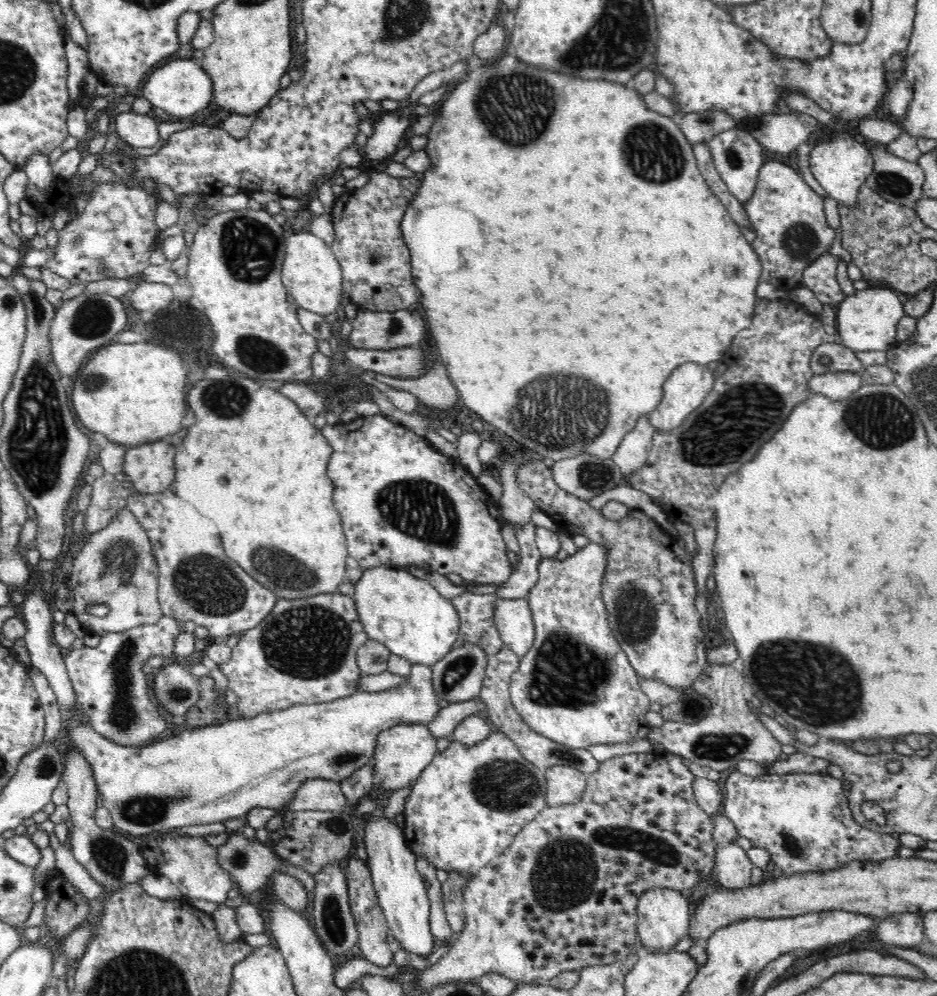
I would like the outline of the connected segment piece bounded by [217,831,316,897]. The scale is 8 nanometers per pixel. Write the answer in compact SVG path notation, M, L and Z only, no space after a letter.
M239 831L236 834L230 833L230 838L226 844L217 848L217 861L222 869L228 873L231 879L240 889L240 897L248 897L254 891L262 890L267 887L268 878L276 872L277 874L288 874L300 880L306 890L314 890L315 878L302 870L300 866L294 866L286 860L280 859L270 848L259 843L255 839L248 837L248 831Z

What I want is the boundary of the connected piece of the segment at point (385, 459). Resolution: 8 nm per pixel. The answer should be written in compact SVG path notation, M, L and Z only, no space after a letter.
M382 414L358 416L357 419L348 421L347 423L340 422L335 425L325 425L320 431L325 435L326 442L329 442L333 448L327 467L328 477L332 482L332 486L334 486L332 498L334 499L334 506L340 513L348 554L358 562L359 566L363 569L374 568L374 566L408 569L410 566L415 566L433 570L444 576L446 574L458 574L460 578L463 578L465 584L501 584L510 578L513 567L510 566L510 561L508 561L506 544L500 534L504 518L501 516L498 502L478 484L476 477L470 475L468 470L464 466L461 466L456 457L442 454L427 439L414 433L413 430L407 429L405 426L390 421L389 418L386 418Z

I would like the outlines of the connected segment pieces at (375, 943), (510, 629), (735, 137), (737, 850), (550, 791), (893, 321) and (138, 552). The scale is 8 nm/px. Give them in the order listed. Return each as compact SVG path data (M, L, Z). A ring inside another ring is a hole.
M354 856L346 866L346 883L348 890L348 902L350 903L350 911L352 917L356 921L356 929L358 929L358 947L362 951L364 959L369 960L372 964L384 968L390 966L393 960L393 953L388 944L388 925L383 910L381 909L377 894L373 886L373 879L370 868L361 859Z
M526 598L499 599L494 608L494 625L505 646L519 657L528 654L536 631L534 631L534 619Z
M734 128L716 135L708 143L714 168L722 181L726 183L730 194L734 195L740 203L744 204L750 200L758 180L758 172L764 164L764 150L762 145L754 138L748 130Z
M722 811L709 818L713 822L713 838L717 846L714 872L720 886L731 890L750 887L753 864L747 852L736 844L739 835L734 823Z
M550 766L545 775L548 806L578 802L586 785L585 773L574 767Z
M873 282L871 286L870 289L857 290L853 295L846 295L835 309L837 337L850 350L888 351L890 346L898 343L898 322L902 316L906 316L902 302L889 286Z
M124 507L103 529L88 536L80 552L74 556L72 572L66 580L69 597L73 598L72 614L84 630L101 637L136 626L156 624L165 616L158 601L156 574L158 567L152 553L152 541L130 509ZM88 604L106 604L110 612L104 618L92 616L86 612Z

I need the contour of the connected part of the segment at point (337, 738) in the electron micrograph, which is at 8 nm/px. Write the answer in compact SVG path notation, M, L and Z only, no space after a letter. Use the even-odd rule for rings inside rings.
M34 568L30 590L25 593L24 639L31 662L47 678L61 712L61 730L67 734L74 748L89 762L100 794L102 807L110 811L114 825L124 833L138 836L164 834L171 829L224 823L234 818L246 818L254 808L270 808L279 812L294 798L295 792L306 779L344 780L358 768L366 766L374 756L377 736L382 730L396 726L420 723L428 725L440 712L440 697L434 691L432 669L421 664L411 664L408 680L392 689L379 693L358 690L346 698L320 704L294 704L286 710L260 712L252 718L233 715L224 722L197 729L190 728L181 733L168 734L150 742L148 746L120 746L98 734L82 717L81 704L74 693L74 685L64 664L62 648L54 641L52 631L52 608L44 599L40 587L42 573Z

